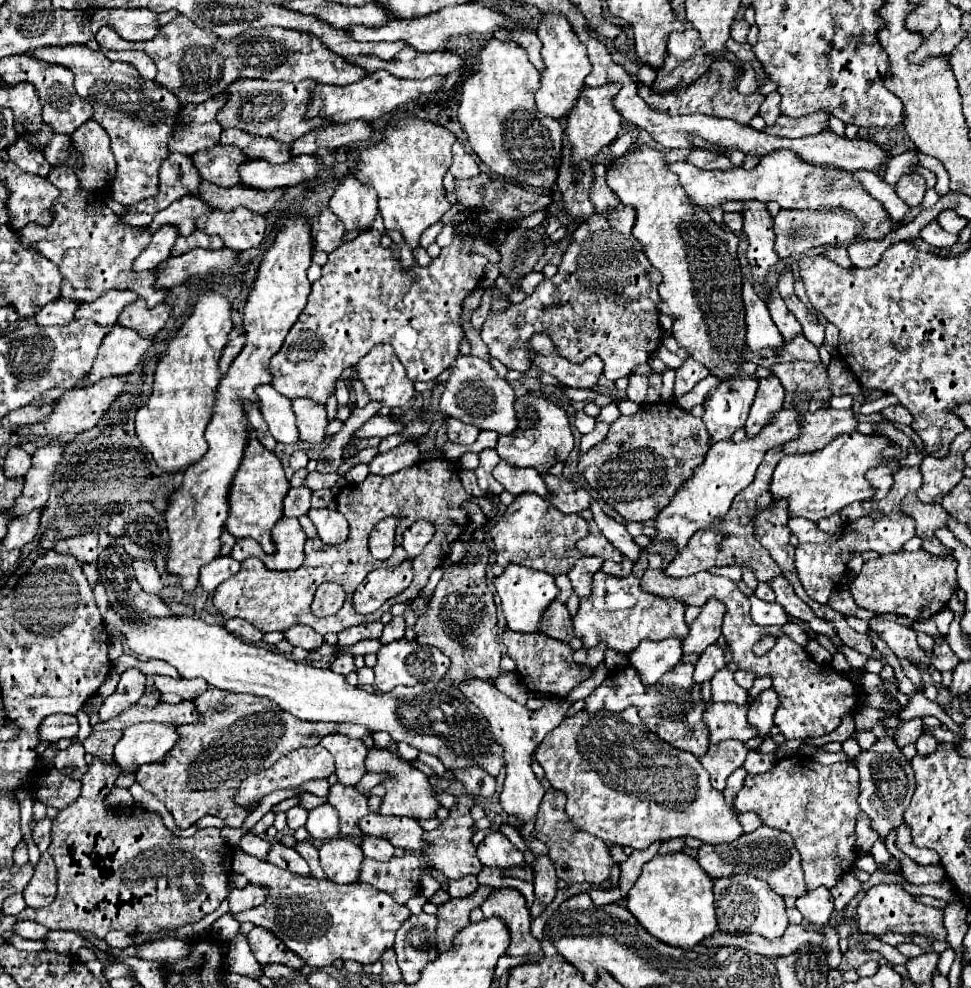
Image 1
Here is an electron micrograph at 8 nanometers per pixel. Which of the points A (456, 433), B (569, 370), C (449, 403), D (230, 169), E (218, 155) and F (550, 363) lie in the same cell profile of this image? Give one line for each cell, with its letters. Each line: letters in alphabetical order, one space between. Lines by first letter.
A
B F
C
D E

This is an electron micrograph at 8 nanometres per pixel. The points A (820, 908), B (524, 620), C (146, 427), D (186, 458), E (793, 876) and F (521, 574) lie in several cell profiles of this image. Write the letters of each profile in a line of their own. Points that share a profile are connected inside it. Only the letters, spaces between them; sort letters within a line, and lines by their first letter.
A
B F
C D
E

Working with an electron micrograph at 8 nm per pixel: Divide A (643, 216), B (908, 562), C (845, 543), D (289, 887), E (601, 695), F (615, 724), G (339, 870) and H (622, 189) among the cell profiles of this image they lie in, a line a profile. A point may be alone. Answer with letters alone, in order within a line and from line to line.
A H
B
C
D
E
F
G

